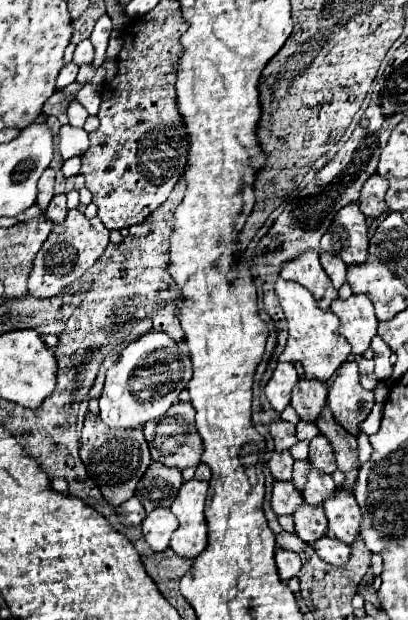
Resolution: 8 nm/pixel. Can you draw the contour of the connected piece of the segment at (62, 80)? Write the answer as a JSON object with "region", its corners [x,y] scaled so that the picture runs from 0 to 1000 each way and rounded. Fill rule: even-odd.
{"region":[[[179,100],[164,103],[164,106],[154,106],[150,116],[145,116],[145,123],[140,123],[140,142],[159,142],[164,135],[174,135],[184,129],[184,123],[189,123],[189,113],[194,113],[194,106],[179,103]]]}

